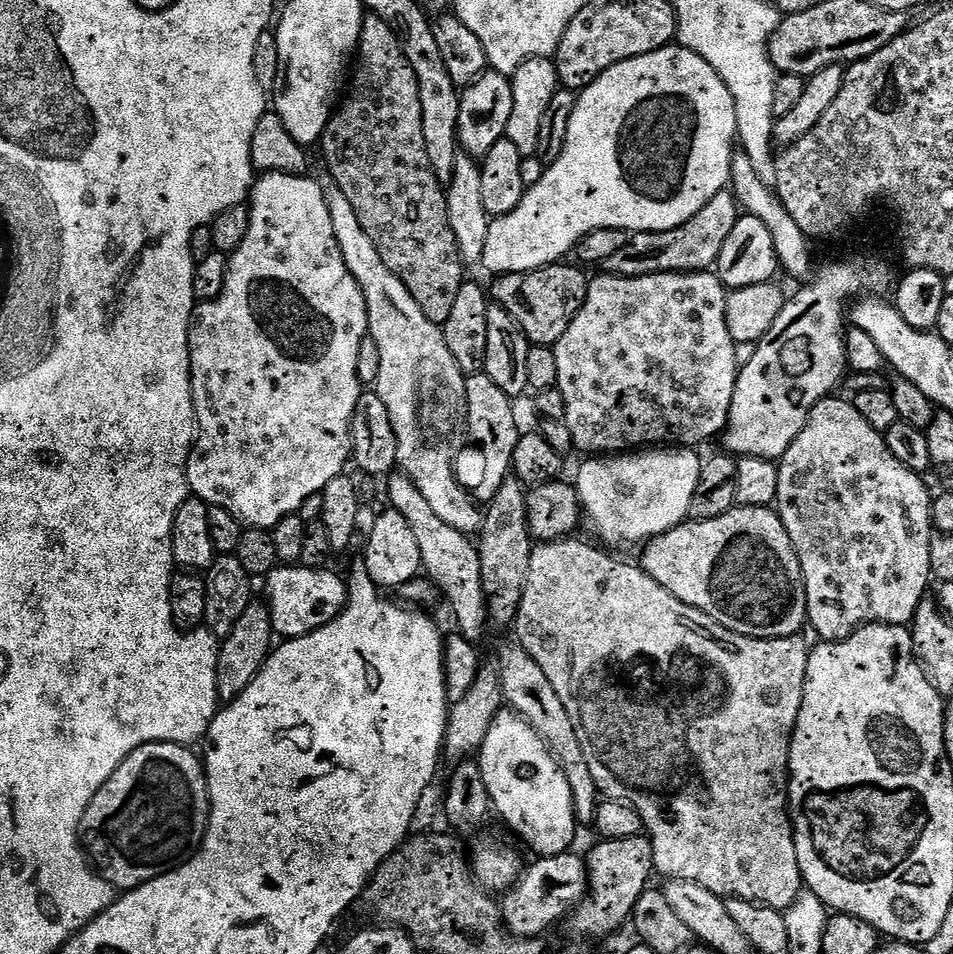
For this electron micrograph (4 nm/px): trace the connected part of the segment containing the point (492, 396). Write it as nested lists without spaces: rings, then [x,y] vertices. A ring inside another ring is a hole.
[[[477,374],[466,379],[466,398],[468,399],[468,426],[466,436],[476,443],[476,464],[484,475],[484,480],[470,484],[470,492],[477,501],[487,502],[512,472],[514,446],[519,442],[522,432],[516,429],[516,412],[512,409],[513,401],[486,375]]]

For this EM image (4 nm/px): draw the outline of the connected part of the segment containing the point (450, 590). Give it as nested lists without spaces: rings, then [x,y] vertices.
[[[392,474],[387,477],[388,500],[391,511],[402,514],[406,522],[410,522],[410,530],[414,530],[414,538],[418,541],[418,550],[422,554],[422,572],[431,580],[441,597],[448,599],[452,607],[452,616],[456,619],[459,635],[473,642],[480,642],[484,636],[484,627],[489,627],[488,603],[484,597],[482,582],[482,562],[480,549],[473,537],[467,532],[454,530],[454,526],[442,522],[438,514],[434,514],[430,502],[422,498],[422,490],[414,486],[414,482],[403,474]]]

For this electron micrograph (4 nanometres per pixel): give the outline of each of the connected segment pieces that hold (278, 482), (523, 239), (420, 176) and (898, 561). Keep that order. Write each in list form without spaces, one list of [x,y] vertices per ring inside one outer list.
[[[269,172],[261,175],[253,183],[250,193],[250,230],[246,232],[246,242],[236,252],[231,253],[228,261],[226,286],[222,294],[217,300],[205,300],[197,307],[192,318],[192,328],[188,332],[188,345],[190,346],[190,354],[192,355],[192,397],[194,398],[194,406],[196,407],[196,422],[198,425],[196,443],[193,444],[192,452],[188,455],[188,487],[191,495],[195,499],[203,500],[205,504],[214,508],[230,510],[230,514],[234,514],[234,518],[238,518],[240,523],[248,528],[271,530],[275,528],[278,522],[282,522],[282,518],[297,515],[306,498],[310,498],[311,495],[320,492],[323,493],[325,486],[330,482],[330,478],[341,475],[347,469],[344,467],[350,464],[352,419],[354,418],[356,407],[362,395],[362,385],[360,375],[358,374],[358,354],[362,350],[362,342],[368,336],[368,311],[366,310],[364,291],[360,289],[358,282],[354,282],[354,274],[350,274],[350,270],[342,258],[342,250],[338,246],[338,238],[334,234],[334,222],[330,222],[330,206],[326,202],[326,194],[324,193],[325,185],[323,183],[319,184],[316,180],[311,180],[310,177],[311,175],[308,174],[291,176],[290,174],[282,174],[281,172]]]
[[[679,46],[659,48],[650,54],[642,54],[638,58],[618,62],[618,66],[610,66],[610,70],[606,70],[597,80],[590,82],[590,86],[586,86],[577,95],[574,114],[570,116],[570,130],[567,131],[566,146],[559,158],[553,164],[545,167],[541,181],[525,191],[522,202],[514,211],[505,216],[495,217],[489,223],[486,234],[486,250],[482,250],[480,264],[486,271],[492,272],[491,274],[533,272],[563,261],[567,257],[564,255],[567,252],[569,255],[580,243],[580,240],[586,238],[586,234],[590,234],[594,230],[613,228],[629,234],[674,230],[678,226],[690,222],[690,218],[694,218],[694,214],[698,214],[698,210],[702,210],[702,206],[706,206],[706,202],[710,202],[710,198],[714,198],[729,187],[732,179],[732,158],[737,144],[734,98],[730,94],[730,90],[726,90],[726,82],[722,82],[722,78],[718,78],[718,74],[714,74],[714,66],[710,66],[710,62],[698,58],[698,54]]]
[[[371,14],[364,17],[360,47],[354,60],[354,71],[350,76],[350,91],[333,112],[332,121],[326,126],[319,147],[324,148],[324,160],[328,163],[329,170],[332,171],[331,183],[338,185],[342,194],[346,194],[346,198],[350,198],[350,206],[354,206],[354,214],[358,214],[358,222],[362,222],[362,230],[366,230],[366,234],[370,234],[370,242],[374,242],[378,254],[382,254],[382,262],[386,262],[386,266],[390,266],[390,270],[406,286],[406,290],[410,290],[414,302],[418,302],[418,306],[422,306],[422,314],[426,314],[426,318],[430,318],[430,322],[443,326],[446,318],[450,318],[454,302],[458,298],[458,290],[462,290],[462,286],[466,282],[466,276],[464,276],[466,265],[460,257],[458,242],[454,238],[454,230],[450,230],[445,185],[441,184],[440,179],[434,174],[434,166],[430,166],[430,154],[426,154],[426,137],[422,134],[422,98],[418,94],[418,78],[414,78],[414,66],[410,66],[406,54],[402,54],[402,42],[398,42],[398,34],[389,24],[382,22],[382,18]]]
[[[829,398],[820,400],[812,407],[812,413],[808,415],[806,426],[790,442],[790,450],[781,456],[778,461],[778,494],[774,510],[782,518],[782,526],[786,526],[786,534],[790,534],[790,542],[794,542],[794,550],[798,554],[798,562],[802,566],[802,578],[806,586],[806,598],[808,599],[808,624],[810,628],[820,635],[824,642],[835,642],[850,638],[858,629],[866,624],[899,624],[911,625],[918,606],[929,595],[928,580],[933,579],[930,566],[930,550],[934,529],[932,527],[932,502],[933,493],[928,493],[924,485],[925,477],[921,473],[910,470],[890,454],[890,446],[886,446],[884,433],[874,430],[862,414],[852,405],[851,399],[836,400]]]

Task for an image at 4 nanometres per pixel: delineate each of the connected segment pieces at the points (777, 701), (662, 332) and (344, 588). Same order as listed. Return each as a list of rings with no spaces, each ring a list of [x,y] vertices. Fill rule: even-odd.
[[[576,539],[540,542],[533,547],[530,574],[526,578],[514,629],[515,639],[530,654],[530,658],[542,666],[546,678],[550,678],[550,686],[558,690],[558,698],[562,698],[562,706],[566,706],[566,714],[570,714],[574,730],[578,730],[578,742],[582,742],[582,754],[586,754],[597,793],[610,800],[631,804],[639,814],[644,832],[654,846],[654,862],[659,875],[664,875],[668,880],[698,882],[698,886],[704,886],[719,896],[754,902],[784,912],[800,897],[805,887],[798,866],[796,834],[792,830],[788,806],[788,755],[798,714],[802,710],[810,644],[804,641],[803,635],[763,640],[726,630],[714,622],[714,618],[702,614],[702,610],[686,606],[674,598],[670,590],[658,586],[658,582],[647,576],[643,567],[636,565],[635,568],[624,560],[615,560],[603,552],[603,547],[595,548]]]
[[[715,271],[663,272],[645,276],[614,276],[603,274],[591,281],[582,310],[570,322],[566,334],[558,338],[554,346],[554,359],[558,362],[558,382],[562,398],[566,402],[563,421],[572,435],[573,445],[588,452],[584,454],[628,454],[633,450],[644,450],[649,446],[700,446],[711,436],[719,437],[728,427],[728,415],[734,398],[736,380],[742,365],[736,357],[738,346],[730,338],[730,326],[726,326],[726,302],[729,289],[724,287]]]
[[[277,566],[266,577],[266,603],[272,615],[272,631],[277,637],[305,636],[340,616],[348,604],[348,585],[345,577],[328,571],[327,567]]]

